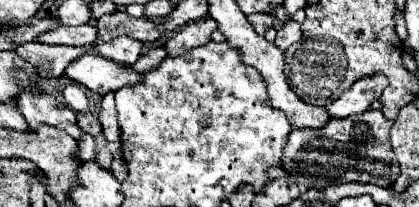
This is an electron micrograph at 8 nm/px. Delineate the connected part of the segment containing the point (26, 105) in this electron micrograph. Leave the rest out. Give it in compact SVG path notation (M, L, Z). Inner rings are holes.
M20 93L20 97L16 97L16 107L28 121L30 131L36 131L38 125L46 123L66 131L74 139L82 135L80 127L74 121L74 111L50 95Z

